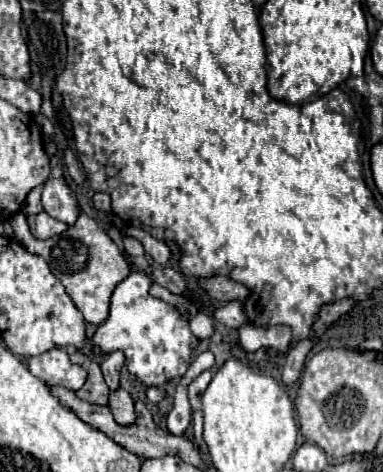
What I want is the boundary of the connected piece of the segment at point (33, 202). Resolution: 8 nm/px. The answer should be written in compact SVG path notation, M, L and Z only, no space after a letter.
M37 186L33 192L29 192L29 196L25 200L25 206L21 210L25 216L35 216L35 214L39 214L43 210L41 208L41 188L43 186Z

